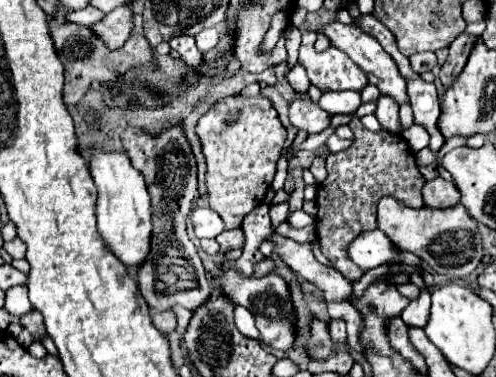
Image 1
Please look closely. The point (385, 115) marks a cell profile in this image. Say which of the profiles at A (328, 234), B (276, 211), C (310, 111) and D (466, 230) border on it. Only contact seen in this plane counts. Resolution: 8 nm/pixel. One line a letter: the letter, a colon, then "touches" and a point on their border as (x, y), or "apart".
A: touches (390, 132)
B: apart
C: apart
D: apart

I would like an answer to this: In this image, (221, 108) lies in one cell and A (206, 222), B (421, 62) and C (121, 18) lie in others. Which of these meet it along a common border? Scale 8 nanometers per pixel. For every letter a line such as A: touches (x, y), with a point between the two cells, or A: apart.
A: touches (218, 215)
B: apart
C: apart

